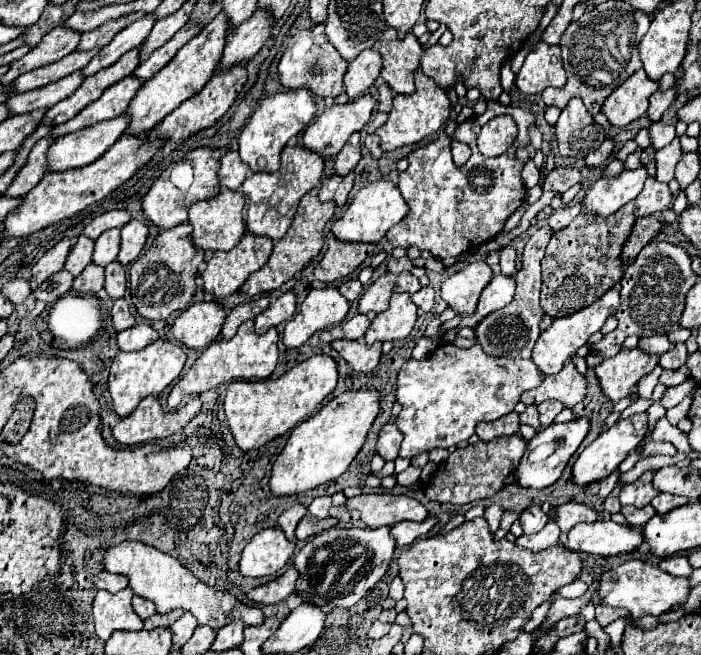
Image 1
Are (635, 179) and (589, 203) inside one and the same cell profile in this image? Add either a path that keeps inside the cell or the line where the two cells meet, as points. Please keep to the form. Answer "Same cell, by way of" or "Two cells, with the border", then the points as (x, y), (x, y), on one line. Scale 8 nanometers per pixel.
Same cell, by way of (610, 195)

